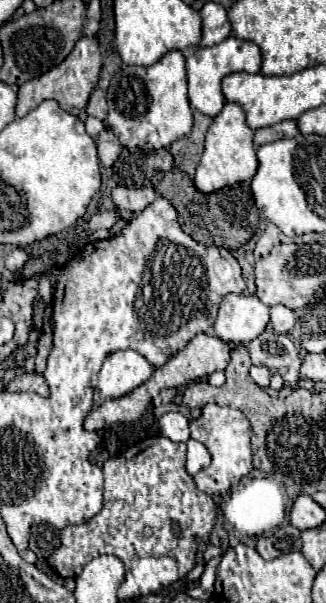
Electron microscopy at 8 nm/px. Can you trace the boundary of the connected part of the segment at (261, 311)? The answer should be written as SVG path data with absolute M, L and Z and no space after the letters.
M226 295L220 303L214 335L226 343L248 345L270 323L270 307L256 295Z

